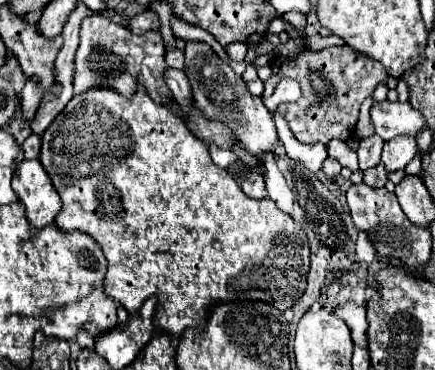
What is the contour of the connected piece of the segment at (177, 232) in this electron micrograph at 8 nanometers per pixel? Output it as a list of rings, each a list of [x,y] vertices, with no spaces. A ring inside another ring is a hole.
[[[99,88],[95,92],[85,92],[83,96],[73,96],[71,102],[63,108],[63,112],[43,132],[39,160],[41,160],[43,168],[47,170],[55,190],[61,196],[61,204],[63,204],[61,212],[55,218],[55,226],[63,232],[81,230],[81,232],[89,234],[103,248],[103,254],[107,258],[107,274],[103,280],[103,290],[107,292],[107,296],[111,296],[115,302],[119,302],[129,314],[139,312],[139,308],[143,306],[143,302],[149,296],[157,296],[161,330],[165,334],[181,338],[187,328],[203,330],[213,304],[223,304],[223,302],[259,300],[259,302],[275,304],[281,312],[285,312],[303,296],[303,292],[307,288],[307,276],[295,276],[295,272],[299,272],[299,248],[303,248],[303,244],[309,244],[305,232],[301,228],[297,228],[295,220],[289,214],[281,212],[273,200],[269,200],[269,198],[253,200],[253,198],[245,196],[241,192],[239,184],[235,184],[235,180],[227,174],[227,170],[213,164],[207,144],[201,142],[197,136],[191,136],[191,132],[185,126],[185,122],[181,120],[181,116],[177,116],[167,106],[155,104],[143,88],[139,88],[139,92],[135,92],[135,96],[131,100],[127,100],[125,96],[117,96],[109,88],[103,88],[103,90]]]

